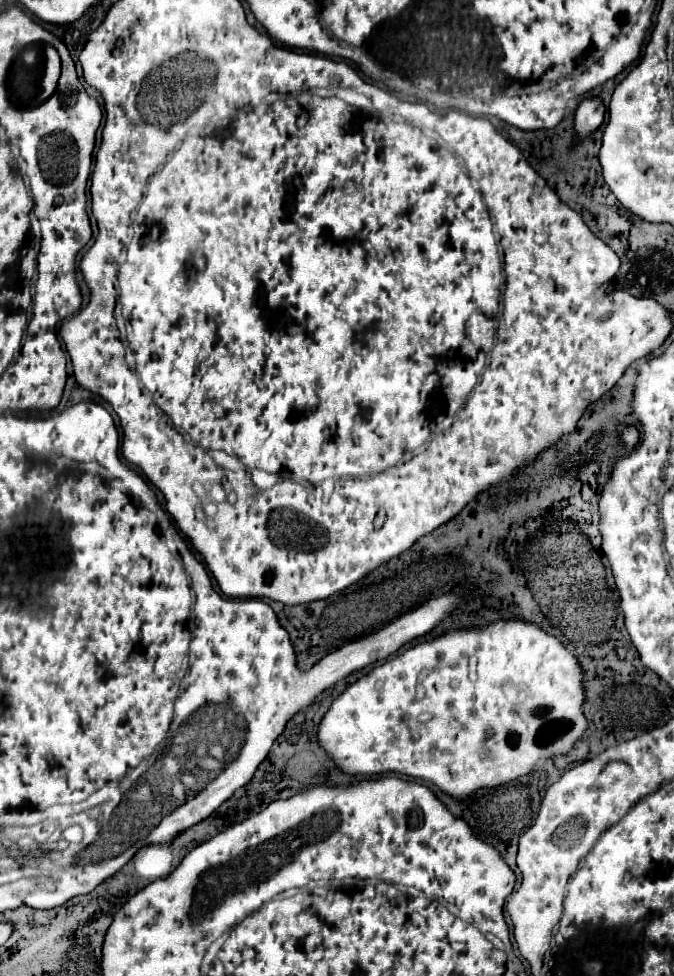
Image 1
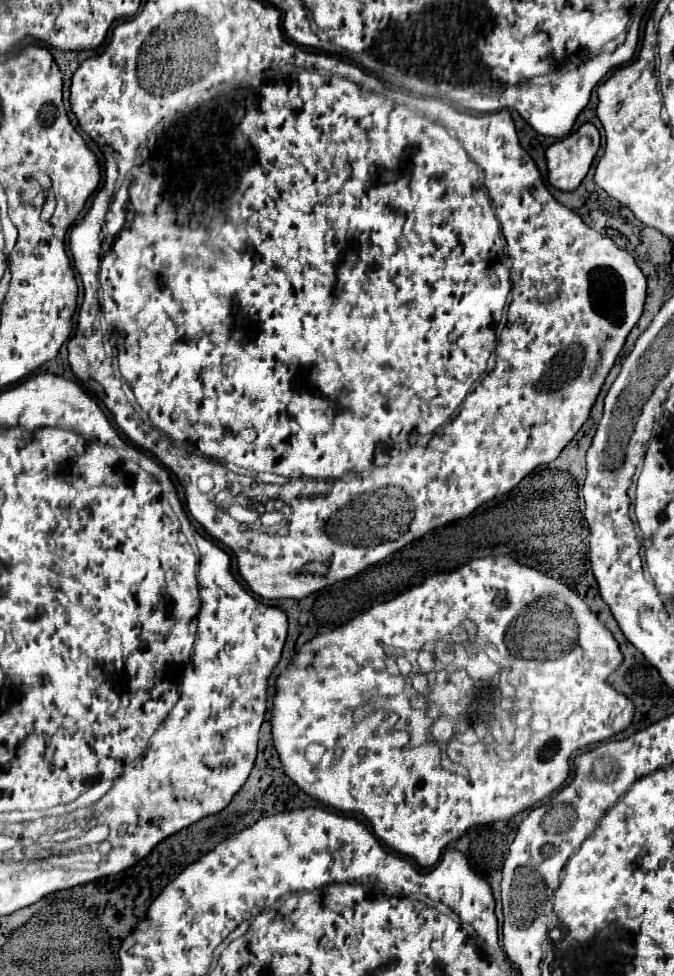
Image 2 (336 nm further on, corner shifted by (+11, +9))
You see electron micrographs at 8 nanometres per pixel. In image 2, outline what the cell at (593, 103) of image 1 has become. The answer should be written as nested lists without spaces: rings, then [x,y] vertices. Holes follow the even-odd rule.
[[[585,122],[569,136],[557,140],[547,148],[549,184],[559,190],[575,190],[587,176],[587,170],[601,146],[599,130]]]

